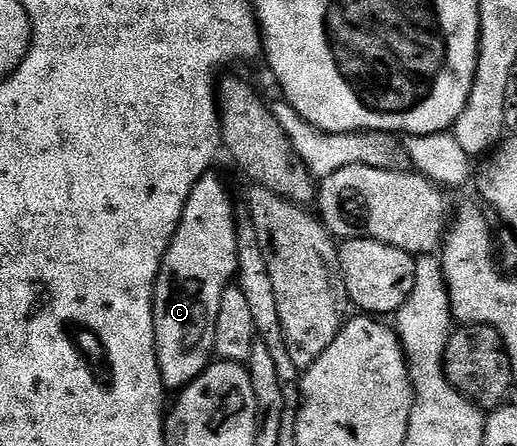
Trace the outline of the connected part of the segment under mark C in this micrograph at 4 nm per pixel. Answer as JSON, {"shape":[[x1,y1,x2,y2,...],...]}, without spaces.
{"shape":[[209,172,203,174,198,180,198,184,194,184,194,192,190,192,190,196,184,205,182,212,182,220,178,224,178,228,172,237,170,248,166,252,166,256,160,265,160,271,156,277,156,295,152,298,152,311,154,312,154,328,156,329,156,355,158,356,158,368,160,375,164,381,165,387,169,391,179,392,185,386,189,386,201,372,210,365,210,355,214,351,214,328,218,320,218,304,222,304,222,292,226,292,226,288,233,285,236,276,236,265,238,264,238,240,236,239,236,211,237,207,232,206,232,198,228,195,228,190,224,187,224,182,220,178,215,178,215,173]]}

